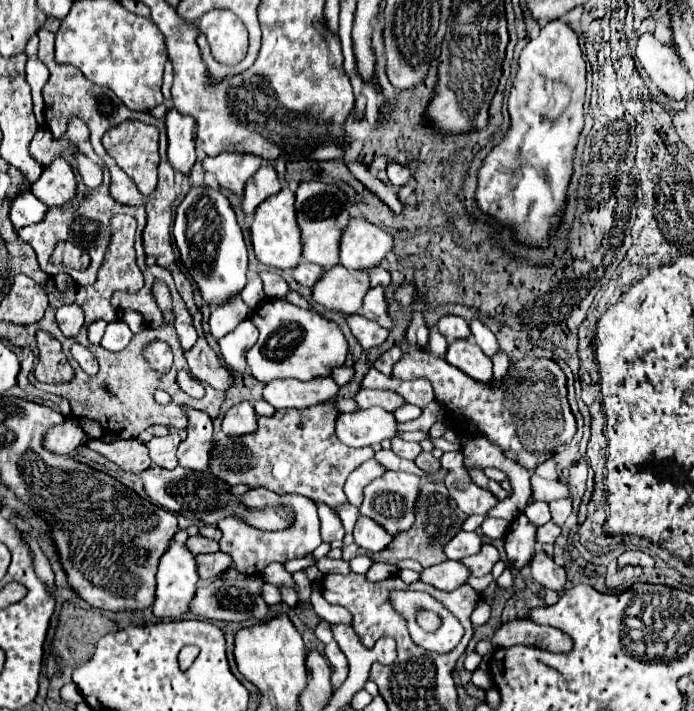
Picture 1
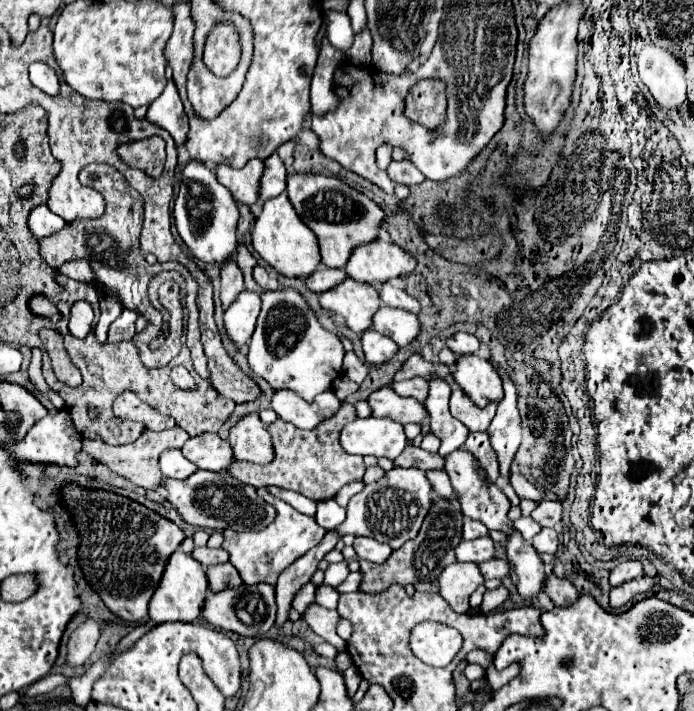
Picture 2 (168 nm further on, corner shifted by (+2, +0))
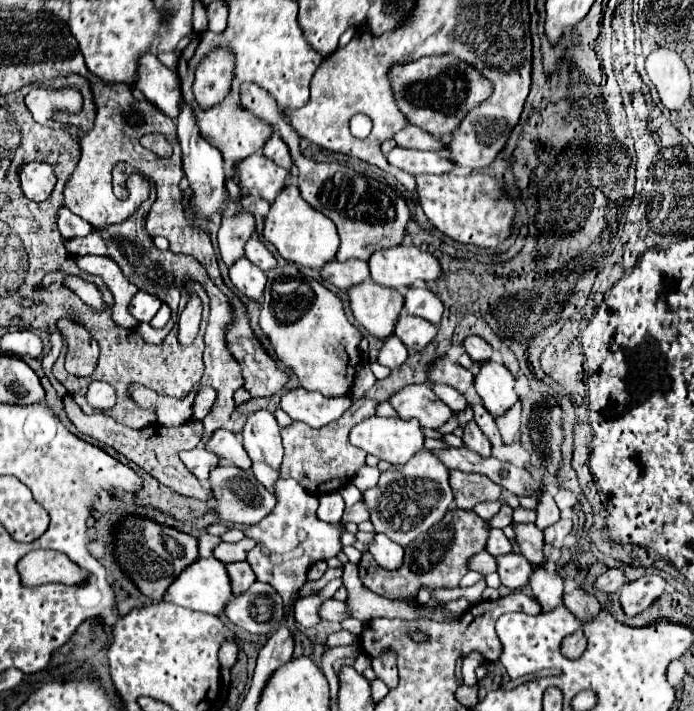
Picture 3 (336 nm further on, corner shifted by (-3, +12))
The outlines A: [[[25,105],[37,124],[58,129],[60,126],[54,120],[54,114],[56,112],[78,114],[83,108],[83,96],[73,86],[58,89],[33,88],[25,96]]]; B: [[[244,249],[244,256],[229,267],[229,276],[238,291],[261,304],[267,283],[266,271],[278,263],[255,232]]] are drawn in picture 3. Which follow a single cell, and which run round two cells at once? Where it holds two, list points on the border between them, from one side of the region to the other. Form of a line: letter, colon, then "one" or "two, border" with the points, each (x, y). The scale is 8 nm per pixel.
A: one
B: two, border (244, 254), (250, 261), (265, 271)

